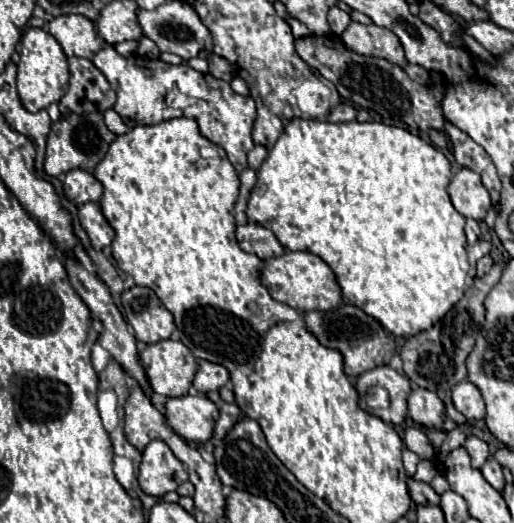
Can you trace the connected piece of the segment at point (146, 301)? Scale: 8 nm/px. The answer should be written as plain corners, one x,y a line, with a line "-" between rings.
134,286
122,294
124,318
134,328
136,340
154,344
170,338
174,330
174,318
164,308
160,298
142,286

